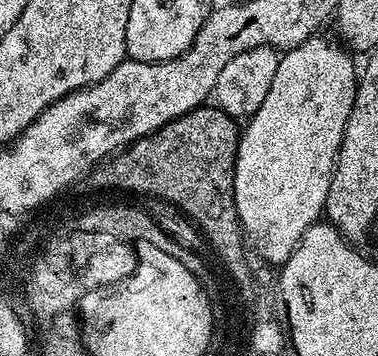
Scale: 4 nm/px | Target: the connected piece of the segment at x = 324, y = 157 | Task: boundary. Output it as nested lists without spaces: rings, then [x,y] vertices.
[[[321,35],[309,36],[302,44],[296,44],[278,59],[271,90],[267,90],[263,106],[259,106],[259,110],[248,117],[246,124],[249,125],[246,128],[244,125],[237,142],[235,183],[238,205],[245,211],[253,212],[246,227],[253,235],[254,250],[267,264],[274,266],[288,262],[303,234],[307,234],[307,230],[322,219],[333,167],[337,164],[337,155],[343,142],[343,130],[347,126],[351,106],[355,106],[358,65],[353,65],[354,57],[344,47],[337,48],[336,39],[328,40]]]

